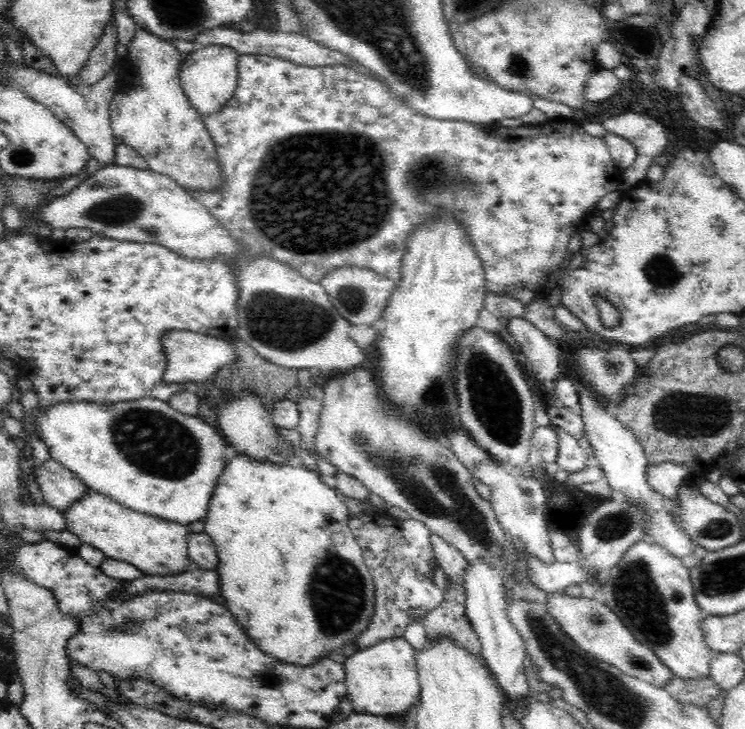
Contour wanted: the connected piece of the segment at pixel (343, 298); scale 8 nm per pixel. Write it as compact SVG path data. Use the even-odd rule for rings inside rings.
M342 266L328 272L319 282L328 293L338 312L352 325L379 325L382 321L390 293L397 285L395 280L386 278L371 269L359 266Z

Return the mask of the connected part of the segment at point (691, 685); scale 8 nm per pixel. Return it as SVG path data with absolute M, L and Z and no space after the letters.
M711 675L695 679L670 678L664 689L678 701L698 707L708 707L714 698L723 694Z

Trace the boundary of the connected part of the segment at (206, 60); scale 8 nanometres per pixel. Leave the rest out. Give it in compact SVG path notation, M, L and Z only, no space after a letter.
M222 44L201 46L184 57L179 79L196 112L202 116L218 112L232 98L237 87L238 58L240 55L234 49Z

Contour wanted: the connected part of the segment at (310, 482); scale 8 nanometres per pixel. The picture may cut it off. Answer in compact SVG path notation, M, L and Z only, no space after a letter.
M237 454L230 458L222 478L218 480L218 486L214 489L214 496L210 498L210 510L206 514L205 534L210 536L214 547L218 553L220 595L224 598L228 611L234 614L234 619L244 628L244 632L251 638L260 650L268 656L273 656L282 662L308 666L316 664L318 660L328 657L330 652L341 651L346 645L362 632L366 630L370 620L373 619L375 612L375 588L373 576L369 566L365 563L364 553L358 545L354 534L351 532L349 520L352 515L348 511L343 496L339 495L338 490L329 488L320 479L320 473L306 469L304 466L274 465L269 460L254 460L245 454Z

